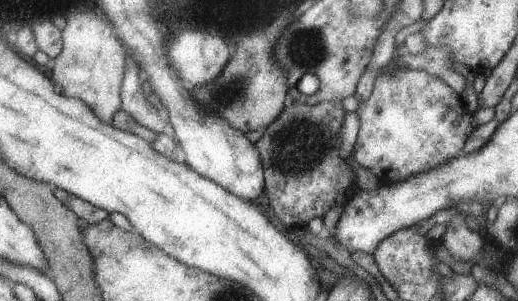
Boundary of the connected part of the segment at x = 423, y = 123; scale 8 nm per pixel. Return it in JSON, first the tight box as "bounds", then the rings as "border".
{"bounds":[350,68,477,186],"border":[[[410,68],[399,72],[397,76],[377,75],[371,95],[367,100],[359,102],[356,113],[360,126],[350,156],[357,164],[375,174],[381,186],[405,181],[461,157],[465,141],[477,128],[476,118],[460,94],[437,75],[429,74],[423,69]]]}

